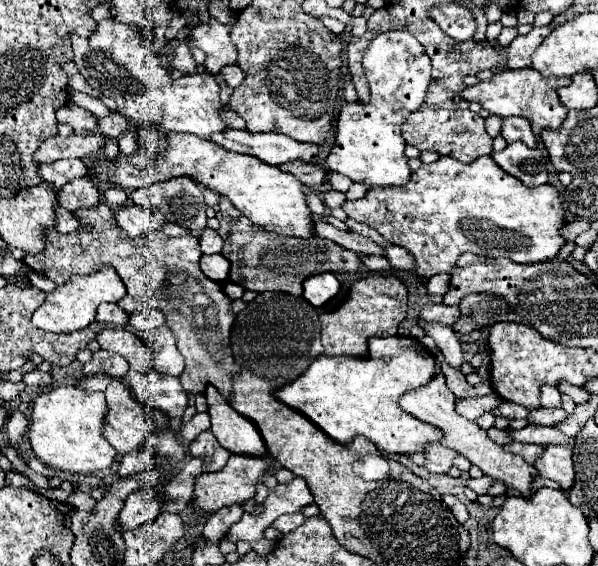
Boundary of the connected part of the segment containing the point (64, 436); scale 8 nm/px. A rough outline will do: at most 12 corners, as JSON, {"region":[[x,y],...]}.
{"region":[[58,386],[32,406],[28,442],[70,474],[108,468],[102,392]]}

